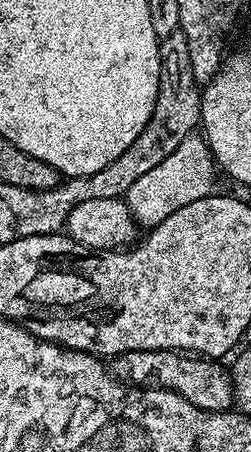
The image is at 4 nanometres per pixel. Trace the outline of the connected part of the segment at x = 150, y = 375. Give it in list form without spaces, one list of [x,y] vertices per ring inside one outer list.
[[[130,351],[118,360],[120,380],[143,389],[148,385],[158,385],[177,393],[203,411],[226,411],[233,403],[233,384],[226,366],[206,357],[196,357],[178,351]]]

